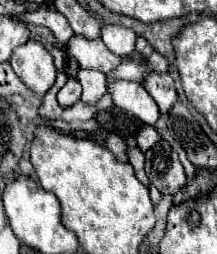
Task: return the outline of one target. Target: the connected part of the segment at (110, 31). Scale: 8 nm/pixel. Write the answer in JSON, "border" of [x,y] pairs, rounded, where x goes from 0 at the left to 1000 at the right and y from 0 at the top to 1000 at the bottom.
{"border":[[[479,94],[461,118],[461,150],[498,181],[498,197],[544,220],[581,220],[618,201],[627,134],[571,102]]]}

